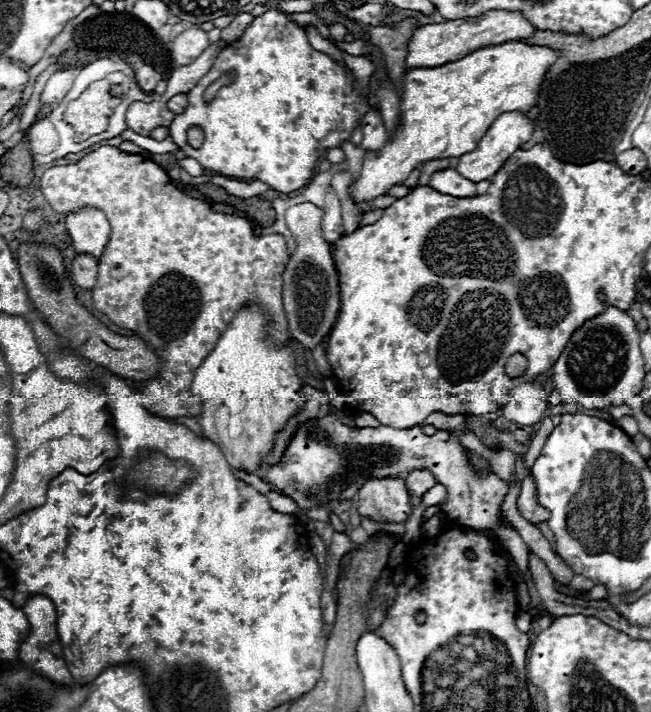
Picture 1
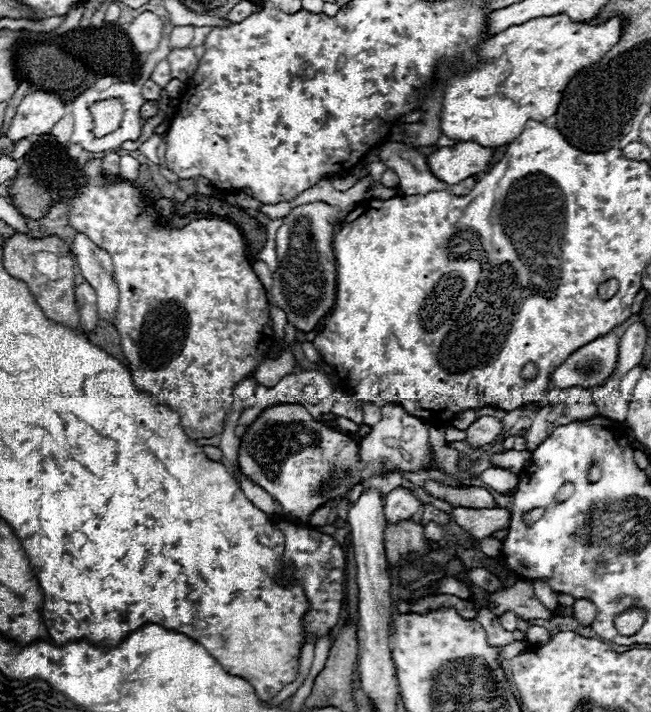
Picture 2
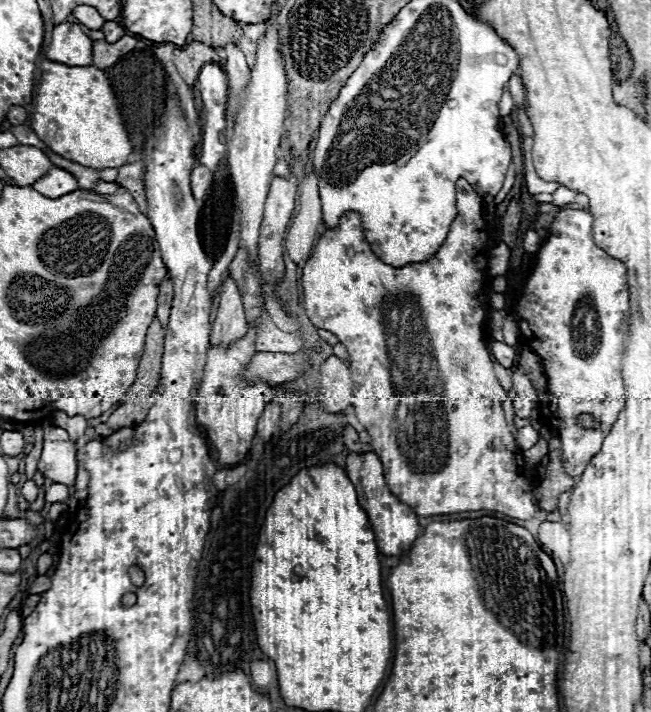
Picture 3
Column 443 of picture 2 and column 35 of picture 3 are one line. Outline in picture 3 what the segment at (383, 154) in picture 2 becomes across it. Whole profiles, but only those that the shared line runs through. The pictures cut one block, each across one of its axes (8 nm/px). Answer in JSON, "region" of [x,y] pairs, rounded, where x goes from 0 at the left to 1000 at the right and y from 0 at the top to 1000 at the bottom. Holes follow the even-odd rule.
{"region":[[[80,233],[61,253],[55,253],[49,258],[52,267],[58,267],[61,272],[68,275],[77,275],[77,278],[89,278],[95,272],[104,272],[111,267],[120,264],[120,256],[114,253],[114,247],[89,233]]]}

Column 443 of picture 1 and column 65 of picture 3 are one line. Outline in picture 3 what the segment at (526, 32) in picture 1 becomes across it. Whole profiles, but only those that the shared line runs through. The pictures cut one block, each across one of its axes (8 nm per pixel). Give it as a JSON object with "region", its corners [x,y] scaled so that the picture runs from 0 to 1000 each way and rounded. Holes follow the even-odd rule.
{"region":[[[95,31],[80,42],[80,59],[71,79],[74,84],[95,87],[101,93],[138,93],[141,56],[123,42],[123,34]]]}

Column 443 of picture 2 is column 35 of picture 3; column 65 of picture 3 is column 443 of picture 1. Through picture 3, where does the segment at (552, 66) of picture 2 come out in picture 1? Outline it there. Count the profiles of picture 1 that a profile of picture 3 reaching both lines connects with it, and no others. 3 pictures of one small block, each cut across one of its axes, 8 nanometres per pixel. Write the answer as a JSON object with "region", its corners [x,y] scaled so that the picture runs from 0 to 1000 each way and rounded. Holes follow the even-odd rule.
{"region":[[[780,56],[771,62],[756,62],[734,67],[722,73],[719,79],[688,87],[670,96],[636,96],[627,101],[621,112],[621,135],[614,143],[618,154],[618,174],[605,185],[602,194],[596,194],[593,205],[584,216],[562,213],[559,233],[553,253],[547,256],[541,281],[559,284],[578,275],[587,275],[590,267],[596,267],[605,258],[618,258],[618,253],[648,228],[664,222],[694,222],[710,219],[731,208],[737,194],[747,188],[747,183],[756,177],[756,171],[774,160],[774,157],[802,157],[811,160],[829,132],[833,110],[839,107],[839,98],[857,84],[857,70],[845,70],[842,65],[814,65],[802,56]]]}

